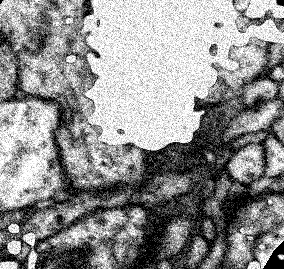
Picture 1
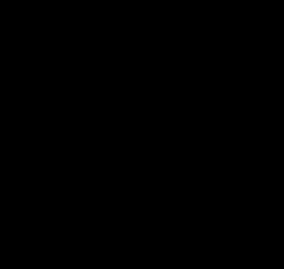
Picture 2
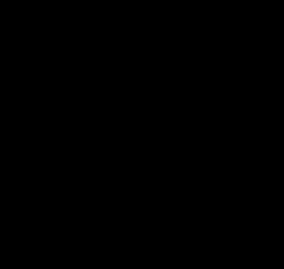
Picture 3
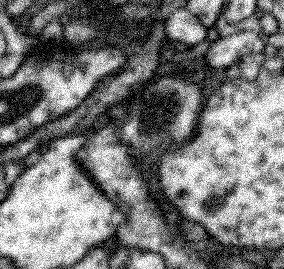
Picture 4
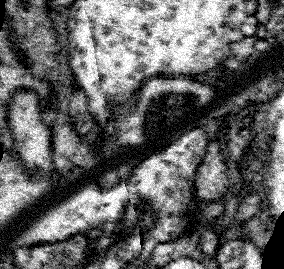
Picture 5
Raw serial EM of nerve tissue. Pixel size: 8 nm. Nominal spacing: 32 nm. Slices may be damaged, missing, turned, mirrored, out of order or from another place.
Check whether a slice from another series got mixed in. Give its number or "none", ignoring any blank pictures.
none

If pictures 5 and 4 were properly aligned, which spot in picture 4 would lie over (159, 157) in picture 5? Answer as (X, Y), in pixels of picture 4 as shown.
(88, 88)

